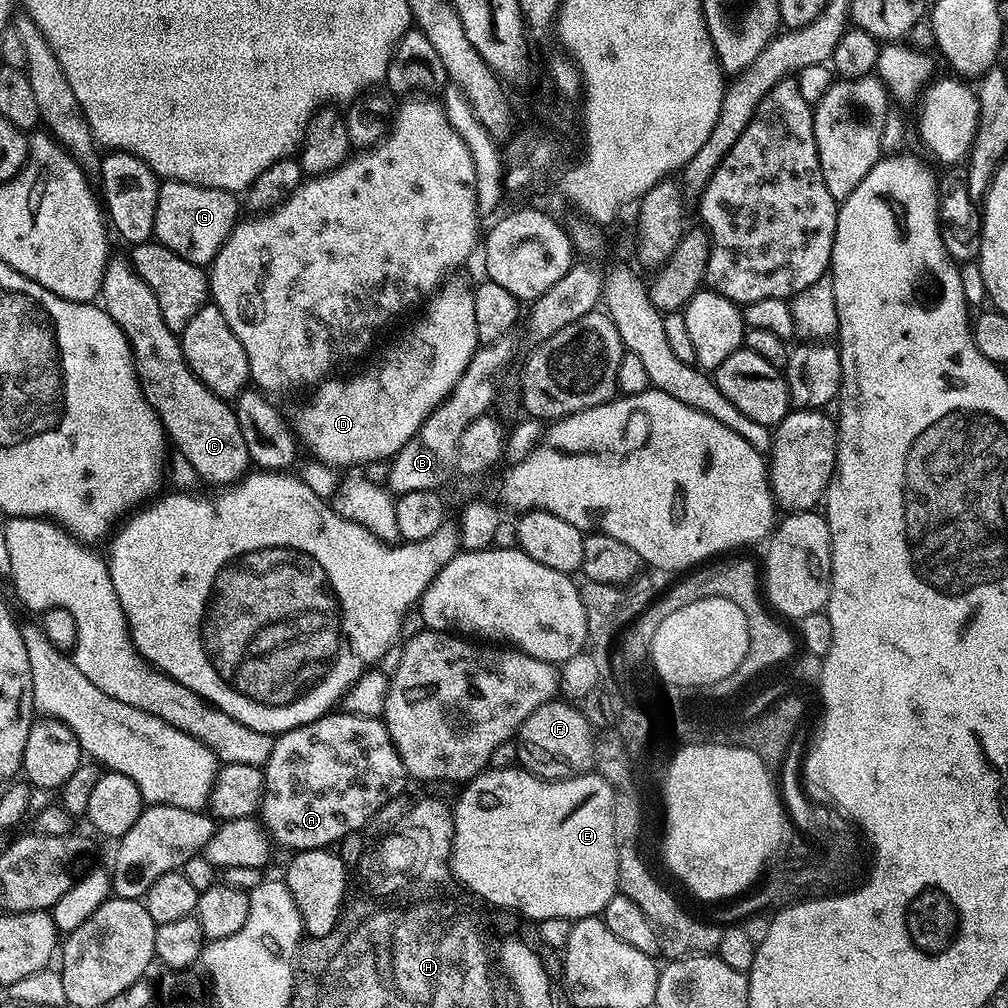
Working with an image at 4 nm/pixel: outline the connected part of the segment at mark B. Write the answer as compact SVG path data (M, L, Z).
M494 342L491 344L486 344L477 349L475 355L472 356L470 362L467 364L466 370L463 371L458 382L455 384L455 388L452 391L451 395L449 395L447 399L443 401L443 403L441 403L438 407L436 407L434 411L432 411L427 416L427 420L426 422L423 423L423 426L420 427L418 431L415 432L411 440L407 442L406 446L404 446L402 450L396 453L395 456L391 459L391 462L387 465L387 467L389 466L389 468L388 468L388 482L386 482L386 488L389 493L399 494L402 492L409 492L410 490L436 490L441 487L439 484L444 484L447 482L448 471L450 470L453 471L453 468L455 465L456 448L460 442L462 430L464 430L466 426L470 424L472 420L475 420L477 417L481 415L485 415L489 411L488 406L491 404L491 402L493 404L495 396L496 396L496 393L494 394L494 380L500 368L505 364L507 356L508 356L508 348L506 345L504 345L504 342Z

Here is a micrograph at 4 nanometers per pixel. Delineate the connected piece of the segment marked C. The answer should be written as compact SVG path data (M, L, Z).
M113 255L108 261L102 286L102 307L124 331L132 347L132 360L140 377L144 396L160 419L167 439L176 443L183 463L194 466L205 483L224 488L237 483L250 468L246 442L238 430L238 418L233 405L225 397L215 396L190 370L185 362L180 337L162 322L158 298L132 269L131 259Z

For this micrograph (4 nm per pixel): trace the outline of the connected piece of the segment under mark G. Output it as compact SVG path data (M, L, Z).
M164 180L158 190L158 206L154 210L156 243L166 246L166 250L174 250L174 254L178 254L178 258L186 258L186 262L211 265L212 259L238 223L236 200L233 193L217 188Z

